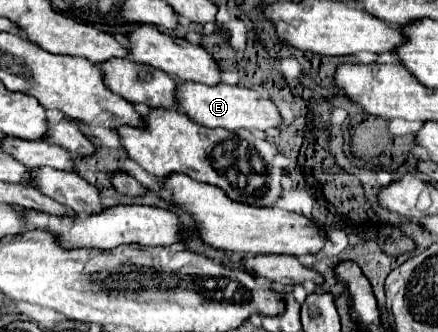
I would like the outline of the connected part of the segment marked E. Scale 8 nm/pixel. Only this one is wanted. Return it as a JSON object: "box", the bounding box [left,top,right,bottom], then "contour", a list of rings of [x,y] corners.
{"box":[177,82,283,132],"contour":[[[179,82],[177,90],[179,90],[177,108],[185,110],[185,114],[191,120],[207,128],[229,128],[229,130],[247,128],[247,130],[267,132],[269,128],[279,128],[283,122],[279,108],[253,88],[241,88],[241,86],[229,86],[229,84],[205,86],[195,82]]]}

